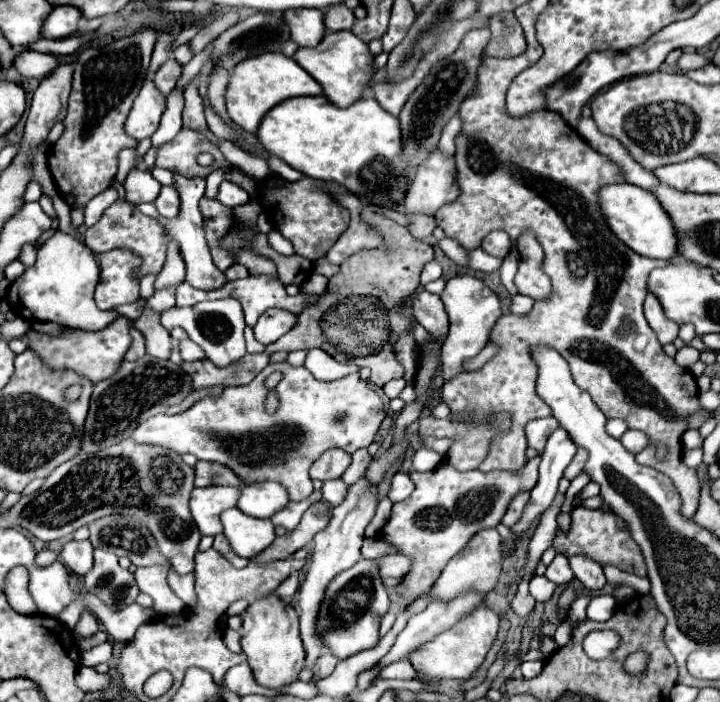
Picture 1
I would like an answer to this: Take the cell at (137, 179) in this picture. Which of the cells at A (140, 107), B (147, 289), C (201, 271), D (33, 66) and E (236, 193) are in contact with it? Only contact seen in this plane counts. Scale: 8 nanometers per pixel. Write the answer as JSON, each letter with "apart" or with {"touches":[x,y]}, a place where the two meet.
{"A":"apart","B":"apart","C":{"touches":[142,203]},"D":"apart","E":"apart"}

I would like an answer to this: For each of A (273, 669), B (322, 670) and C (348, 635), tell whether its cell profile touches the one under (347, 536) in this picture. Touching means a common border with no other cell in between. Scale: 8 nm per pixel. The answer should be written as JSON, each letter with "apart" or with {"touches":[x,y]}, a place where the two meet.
{"A":{"touches":[302,645]},"B":{"touches":[318,659]},"C":{"touches":[322,603]}}

